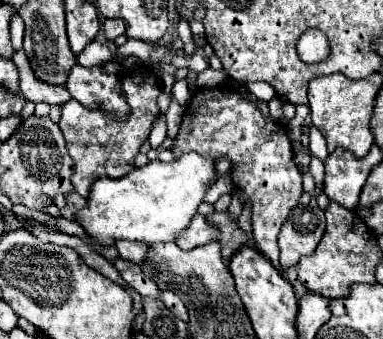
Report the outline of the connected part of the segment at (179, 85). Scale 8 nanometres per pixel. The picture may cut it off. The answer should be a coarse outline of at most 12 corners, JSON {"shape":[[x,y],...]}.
{"shape":[[185,79],[174,83],[174,98],[182,106],[192,97]]}

